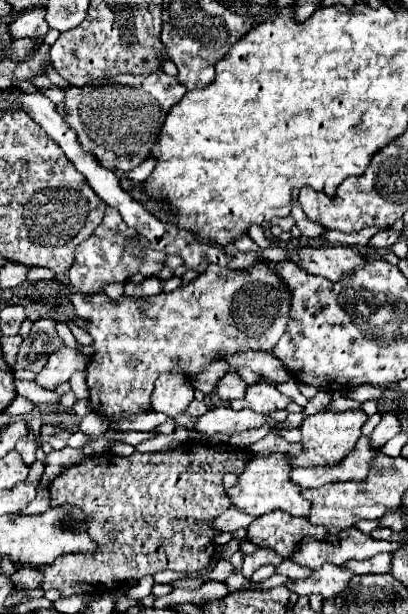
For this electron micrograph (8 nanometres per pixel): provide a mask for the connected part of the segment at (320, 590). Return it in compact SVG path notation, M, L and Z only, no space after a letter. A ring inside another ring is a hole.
M323 564L319 570L313 572L311 578L307 578L307 580L291 580L289 590L299 594L299 596L321 594L323 598L331 598L339 590L343 590L353 576L355 574L349 568L345 568L345 566Z

